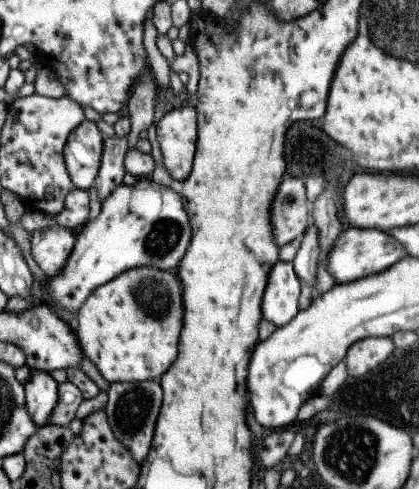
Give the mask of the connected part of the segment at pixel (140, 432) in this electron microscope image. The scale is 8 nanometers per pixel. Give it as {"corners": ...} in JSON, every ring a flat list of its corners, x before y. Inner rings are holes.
{"corners":[[157,379,143,382,112,382,106,390,107,401,104,406,107,424,119,444,123,444,131,460,139,467,151,448,156,418,162,403,162,390]]}

